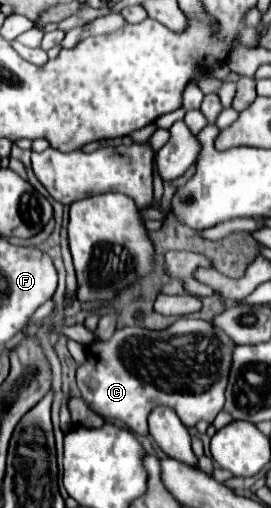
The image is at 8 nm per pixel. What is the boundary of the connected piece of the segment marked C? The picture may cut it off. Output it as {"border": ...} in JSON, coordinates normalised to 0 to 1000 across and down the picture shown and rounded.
{"border":[[[661,626],[609,650],[469,642],[469,646],[424,650],[410,669],[395,673],[351,669],[343,685],[321,685],[321,709],[284,728],[284,756],[292,756],[306,787],[336,799],[343,811],[358,811],[380,823],[432,823],[520,858],[550,854],[542,823],[550,823],[550,811],[565,811],[565,803],[579,799],[638,803],[690,843],[712,843],[734,827],[756,827],[779,835],[830,799],[830,756],[845,744],[860,685],[867,681],[845,669],[845,661],[830,661],[815,646],[786,646],[786,634],[771,630]]]}

